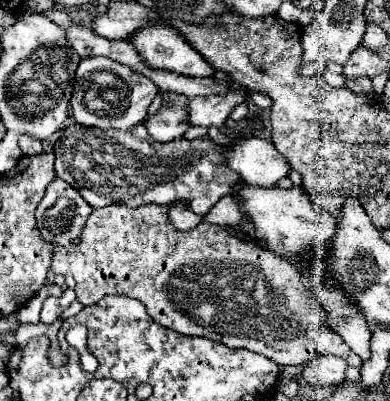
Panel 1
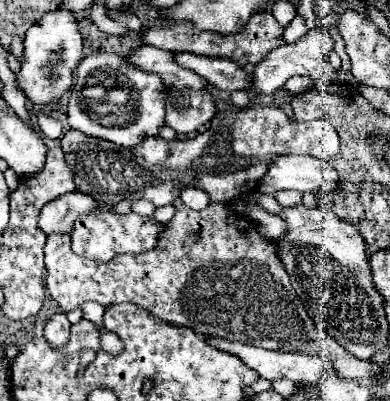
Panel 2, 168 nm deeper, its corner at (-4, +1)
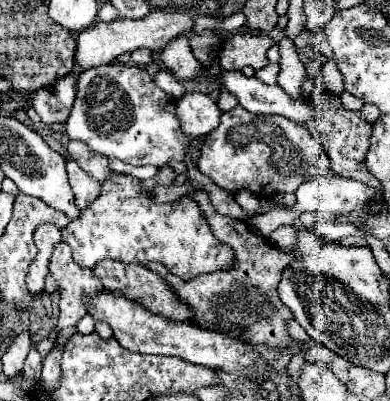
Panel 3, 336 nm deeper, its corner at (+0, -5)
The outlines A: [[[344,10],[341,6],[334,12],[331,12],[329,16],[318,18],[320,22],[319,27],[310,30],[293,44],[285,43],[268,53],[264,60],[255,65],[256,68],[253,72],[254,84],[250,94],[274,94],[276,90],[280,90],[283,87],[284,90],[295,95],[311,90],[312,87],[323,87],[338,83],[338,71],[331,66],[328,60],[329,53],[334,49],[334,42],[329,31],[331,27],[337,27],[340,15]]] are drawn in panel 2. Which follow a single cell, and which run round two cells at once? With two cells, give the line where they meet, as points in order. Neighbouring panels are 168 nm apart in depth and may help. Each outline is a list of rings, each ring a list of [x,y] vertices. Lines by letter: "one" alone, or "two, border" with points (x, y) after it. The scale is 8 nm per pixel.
A: two, border (283, 86), (291, 76), (297, 74), (306, 75), (315, 86)

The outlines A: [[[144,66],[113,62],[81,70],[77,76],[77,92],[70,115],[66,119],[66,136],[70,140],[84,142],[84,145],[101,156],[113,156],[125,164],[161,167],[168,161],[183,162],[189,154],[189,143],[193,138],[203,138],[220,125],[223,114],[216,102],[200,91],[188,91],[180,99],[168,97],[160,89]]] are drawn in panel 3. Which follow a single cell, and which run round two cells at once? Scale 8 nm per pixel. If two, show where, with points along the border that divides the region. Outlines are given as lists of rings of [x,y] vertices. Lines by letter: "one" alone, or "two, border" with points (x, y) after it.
A: two, border (176, 99), (174, 108), (179, 127), (191, 139)

